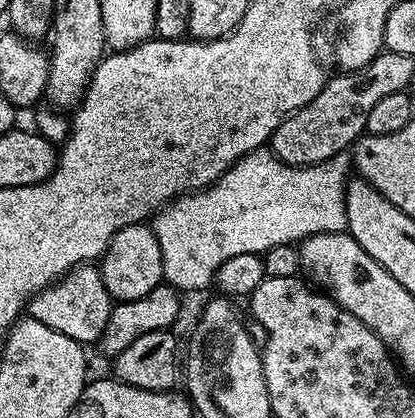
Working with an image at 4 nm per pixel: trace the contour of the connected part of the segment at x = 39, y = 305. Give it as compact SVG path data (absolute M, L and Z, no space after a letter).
M82 265L34 295L29 300L27 311L32 318L43 321L43 325L51 325L51 329L59 329L59 333L71 337L76 343L90 345L96 344L103 329L107 329L114 306L115 301L109 296L107 285L103 285L100 270L93 265Z

